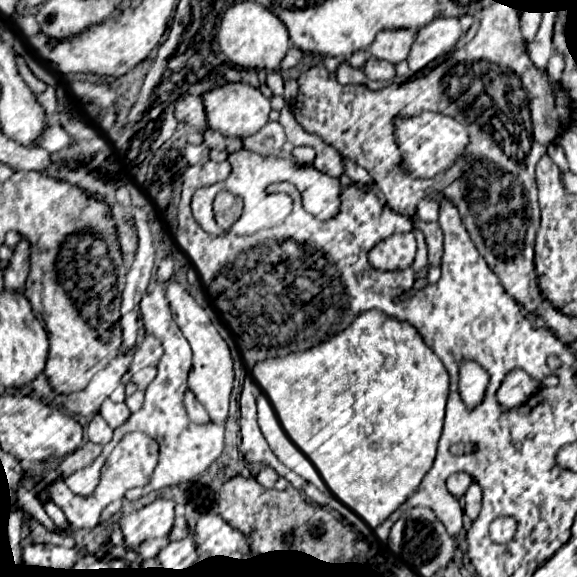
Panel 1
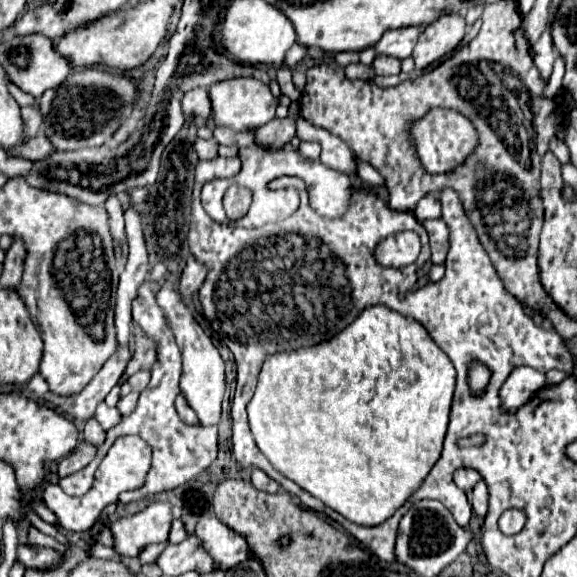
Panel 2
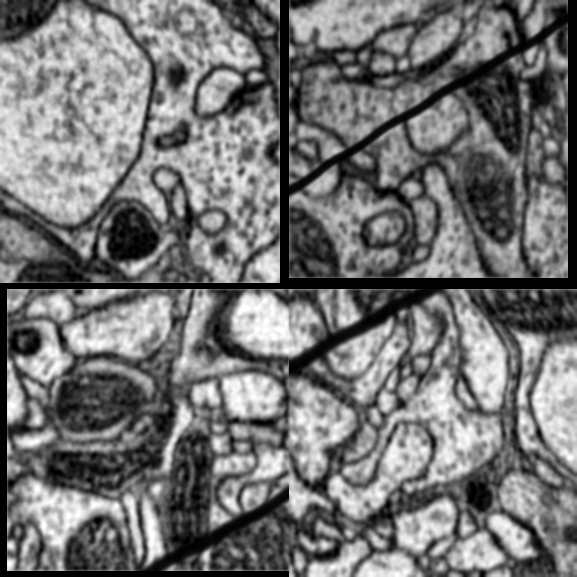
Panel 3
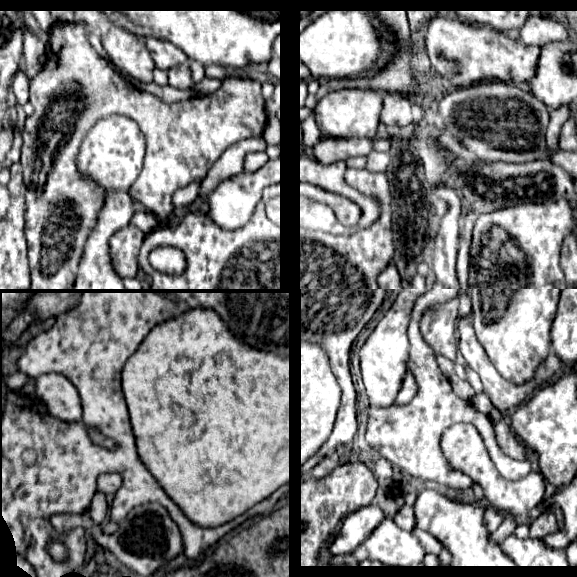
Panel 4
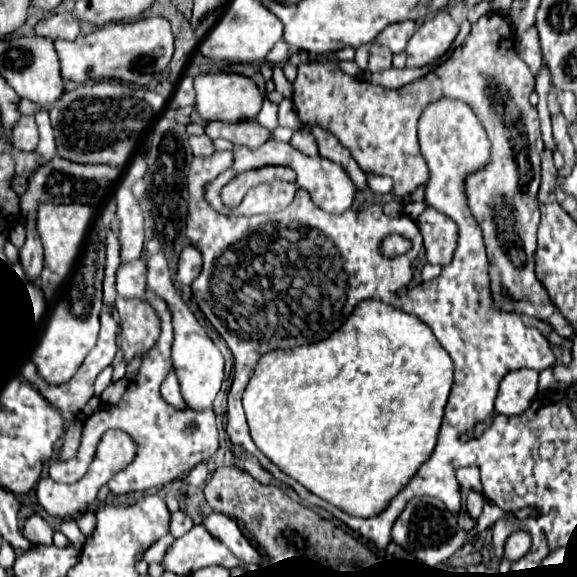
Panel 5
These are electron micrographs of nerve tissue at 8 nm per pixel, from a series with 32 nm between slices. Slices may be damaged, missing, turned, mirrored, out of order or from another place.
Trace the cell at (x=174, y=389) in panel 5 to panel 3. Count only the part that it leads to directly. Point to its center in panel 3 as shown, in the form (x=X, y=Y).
(x=462, y=391)

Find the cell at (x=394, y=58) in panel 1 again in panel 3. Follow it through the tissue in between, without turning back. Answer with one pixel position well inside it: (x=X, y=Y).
(x=396, y=42)

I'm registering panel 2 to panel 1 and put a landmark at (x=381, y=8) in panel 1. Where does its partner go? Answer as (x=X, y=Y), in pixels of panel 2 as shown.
(x=387, y=3)

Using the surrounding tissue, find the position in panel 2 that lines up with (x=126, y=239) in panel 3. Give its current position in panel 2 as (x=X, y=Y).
(x=426, y=537)

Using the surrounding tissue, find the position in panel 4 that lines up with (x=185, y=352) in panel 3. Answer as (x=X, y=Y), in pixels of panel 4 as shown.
(x=413, y=72)

